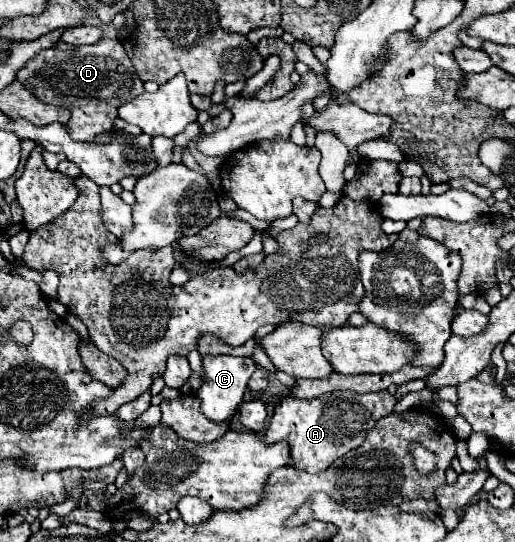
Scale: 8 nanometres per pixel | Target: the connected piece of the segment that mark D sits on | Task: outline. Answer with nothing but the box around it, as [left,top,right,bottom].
[17,37,145,139]

